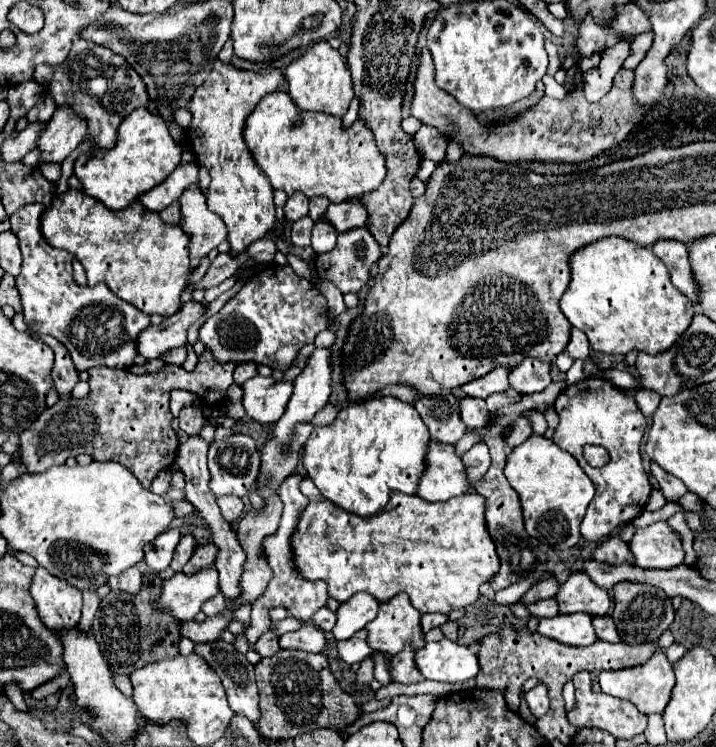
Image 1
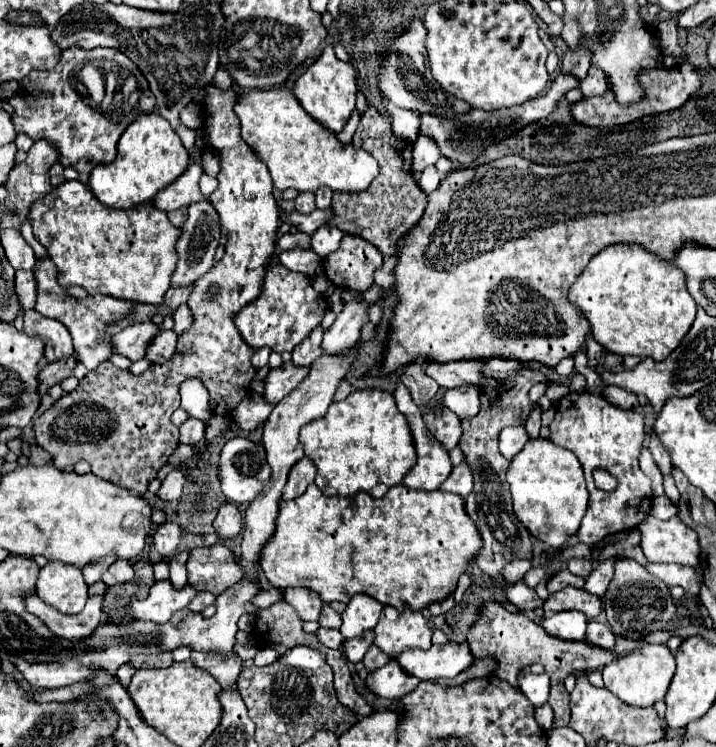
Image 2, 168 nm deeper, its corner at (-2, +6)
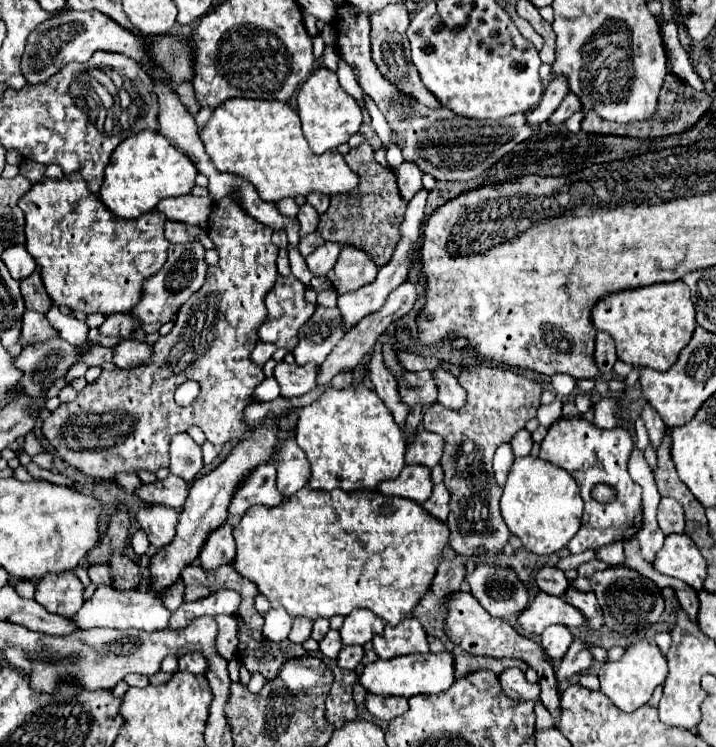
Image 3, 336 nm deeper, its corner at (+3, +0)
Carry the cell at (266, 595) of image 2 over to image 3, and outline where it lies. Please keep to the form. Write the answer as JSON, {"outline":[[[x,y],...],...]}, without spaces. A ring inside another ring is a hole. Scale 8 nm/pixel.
{"outline":[[[271,608],[265,616],[265,626],[263,626],[263,632],[275,640],[275,642],[281,642],[287,638],[289,630],[291,630],[291,622],[293,618],[285,612],[285,608]]]}

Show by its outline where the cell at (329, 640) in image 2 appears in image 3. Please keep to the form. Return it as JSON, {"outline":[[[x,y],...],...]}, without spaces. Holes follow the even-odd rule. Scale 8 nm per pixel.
{"outline":[[[329,630],[327,634],[325,634],[325,638],[319,642],[319,650],[325,654],[325,656],[329,656],[329,658],[335,658],[337,654],[339,654],[339,650],[343,648],[343,644],[341,644],[341,636],[339,636],[339,630]]]}

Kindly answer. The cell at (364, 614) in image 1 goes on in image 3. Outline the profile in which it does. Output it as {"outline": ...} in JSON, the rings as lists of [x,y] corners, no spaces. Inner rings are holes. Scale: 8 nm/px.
{"outline":[[[353,610],[349,616],[345,616],[345,622],[341,626],[341,640],[343,644],[361,644],[365,646],[371,642],[373,632],[381,634],[385,622],[379,616],[373,616],[369,610]]]}

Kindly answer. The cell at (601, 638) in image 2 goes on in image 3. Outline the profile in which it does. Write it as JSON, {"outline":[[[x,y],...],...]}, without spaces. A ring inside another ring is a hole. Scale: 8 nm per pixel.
{"outline":[[[573,640],[567,654],[561,658],[561,664],[557,668],[557,680],[569,680],[573,674],[585,672],[593,664],[593,656],[587,650],[587,644],[583,640]]]}

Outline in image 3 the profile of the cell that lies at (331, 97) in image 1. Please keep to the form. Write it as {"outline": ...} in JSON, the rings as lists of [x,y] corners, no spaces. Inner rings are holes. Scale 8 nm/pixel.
{"outline":[[[325,66],[313,72],[311,78],[301,86],[297,94],[297,112],[303,122],[305,138],[315,154],[323,154],[325,150],[337,148],[339,144],[347,142],[349,136],[355,134],[363,122],[363,114],[355,98],[341,88],[337,74]]]}

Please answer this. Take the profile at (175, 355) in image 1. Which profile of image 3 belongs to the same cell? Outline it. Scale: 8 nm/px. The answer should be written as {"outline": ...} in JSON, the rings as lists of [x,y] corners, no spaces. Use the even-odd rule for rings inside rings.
{"outline":[[[123,340],[115,348],[113,362],[119,368],[137,368],[137,364],[149,362],[149,356],[153,354],[153,346],[139,342],[139,340]]]}

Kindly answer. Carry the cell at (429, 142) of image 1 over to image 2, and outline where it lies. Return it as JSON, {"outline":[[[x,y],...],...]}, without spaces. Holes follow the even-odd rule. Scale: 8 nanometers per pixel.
{"outline":[[[418,136],[416,144],[412,142],[412,172],[422,172],[424,168],[436,164],[438,158],[440,158],[438,146],[434,146],[430,138]]]}

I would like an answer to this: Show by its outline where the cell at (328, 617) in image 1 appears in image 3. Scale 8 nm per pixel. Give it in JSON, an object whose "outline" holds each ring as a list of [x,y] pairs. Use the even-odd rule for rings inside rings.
{"outline":[[[317,618],[315,624],[313,624],[313,632],[311,632],[311,638],[313,640],[321,640],[329,630],[329,618]]]}

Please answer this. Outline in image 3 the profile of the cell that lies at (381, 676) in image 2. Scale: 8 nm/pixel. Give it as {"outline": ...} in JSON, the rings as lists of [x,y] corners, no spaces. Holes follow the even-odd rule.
{"outline":[[[367,692],[365,706],[375,718],[381,718],[387,722],[407,712],[407,700],[399,696],[369,696]]]}

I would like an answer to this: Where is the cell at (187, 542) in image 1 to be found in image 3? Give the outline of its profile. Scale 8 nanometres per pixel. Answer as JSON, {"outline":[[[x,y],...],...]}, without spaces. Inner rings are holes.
{"outline":[[[179,578],[175,584],[171,584],[167,590],[163,590],[163,594],[161,594],[163,604],[165,604],[171,612],[175,612],[175,610],[183,604],[183,590],[185,590],[185,584],[181,584],[181,578]]]}

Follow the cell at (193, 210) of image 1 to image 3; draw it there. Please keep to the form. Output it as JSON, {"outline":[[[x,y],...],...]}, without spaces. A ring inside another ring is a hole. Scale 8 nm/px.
{"outline":[[[197,240],[189,244],[175,244],[169,248],[169,258],[163,264],[163,268],[151,276],[143,286],[143,300],[137,304],[137,308],[131,310],[133,316],[137,316],[143,326],[161,326],[175,318],[177,310],[189,300],[193,292],[197,292],[207,276],[207,262],[205,262],[205,246]]]}

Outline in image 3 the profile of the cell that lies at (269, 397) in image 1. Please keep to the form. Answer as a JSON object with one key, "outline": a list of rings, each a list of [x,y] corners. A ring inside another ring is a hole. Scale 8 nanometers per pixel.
{"outline":[[[279,362],[275,366],[275,380],[281,386],[281,396],[283,398],[293,398],[293,396],[303,396],[315,388],[315,376],[317,376],[317,366],[315,364],[287,364]]]}

